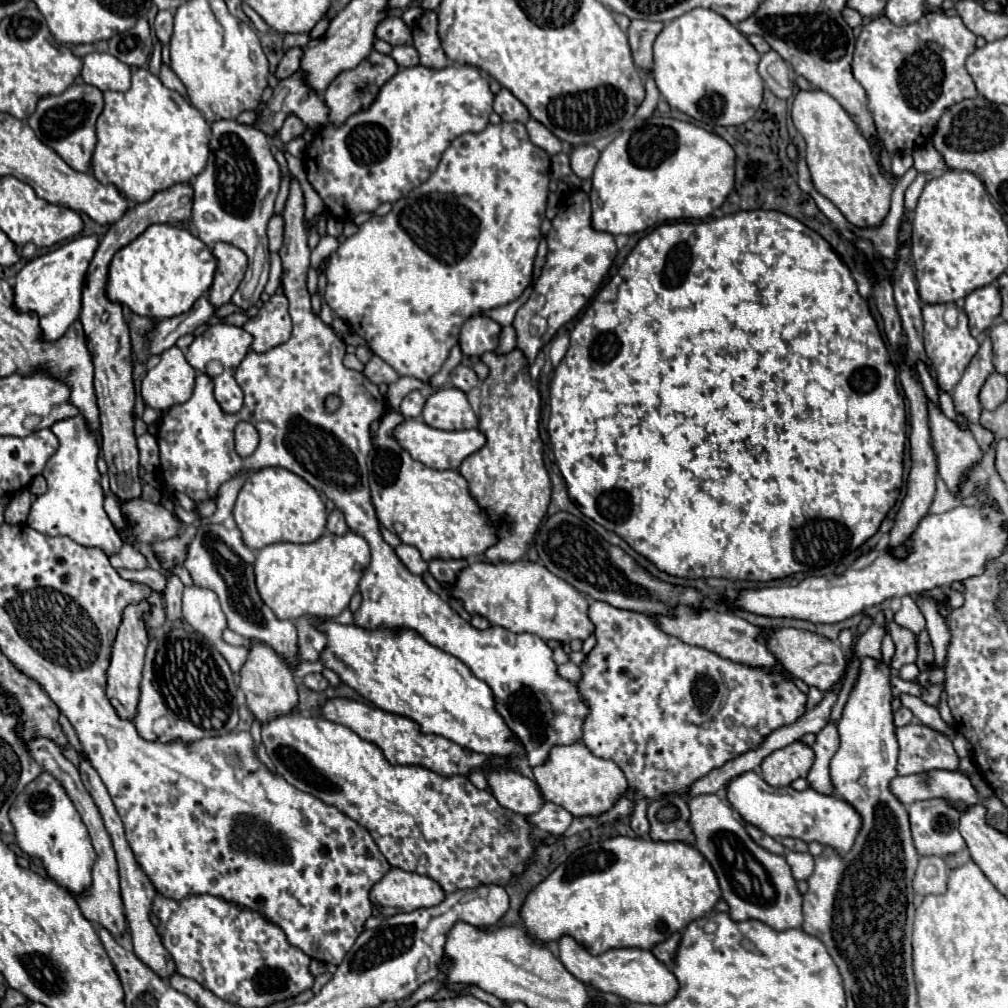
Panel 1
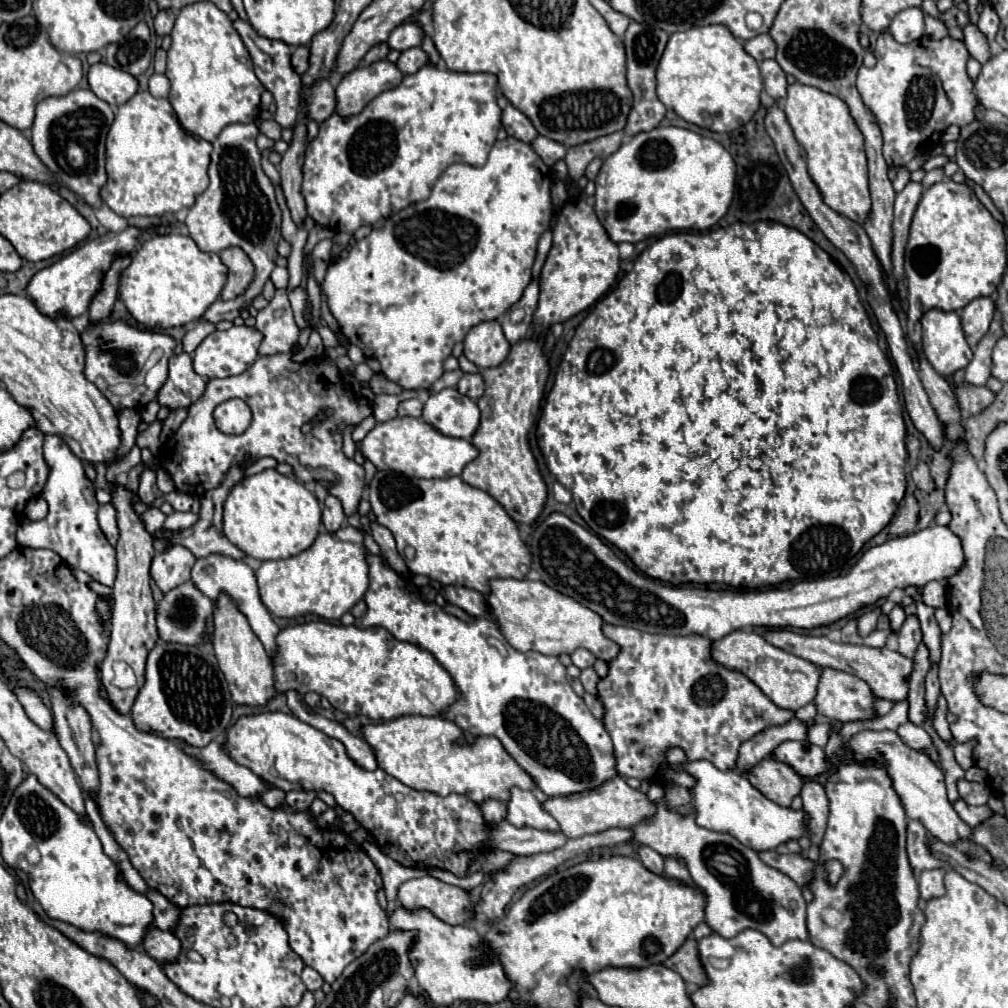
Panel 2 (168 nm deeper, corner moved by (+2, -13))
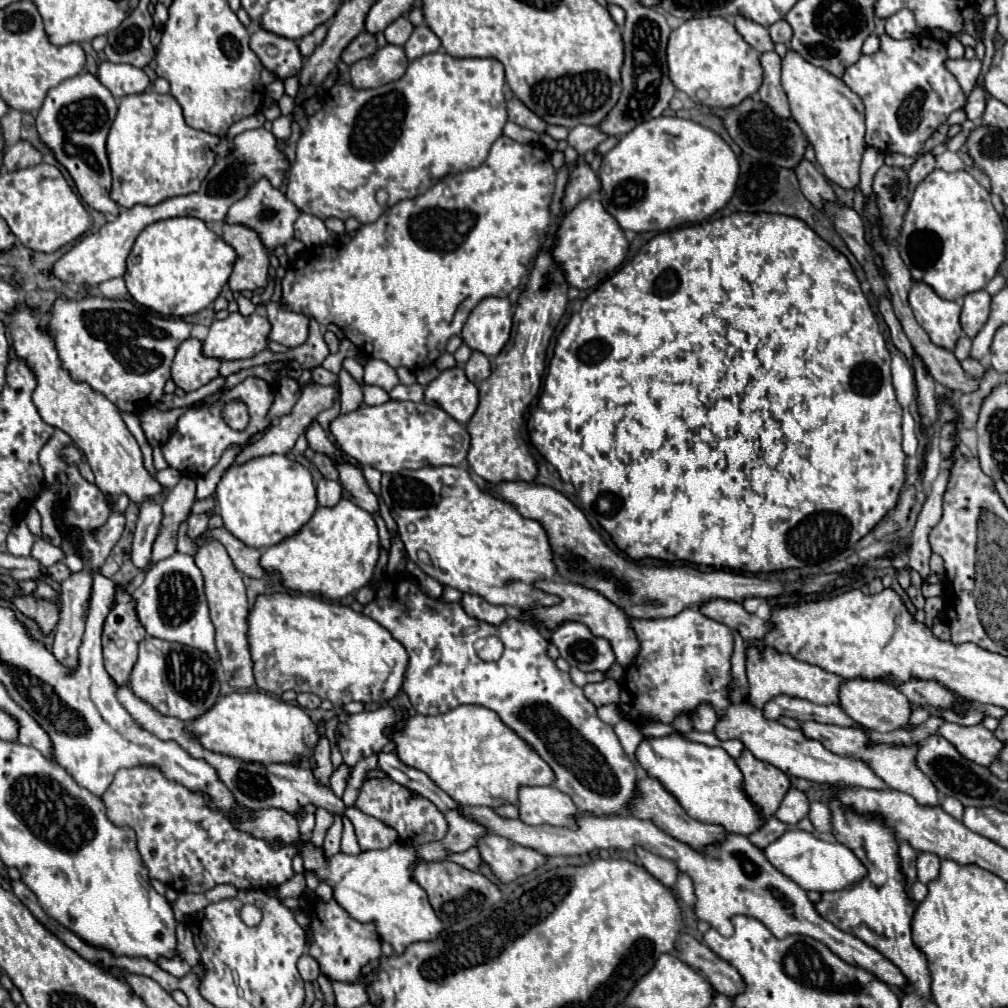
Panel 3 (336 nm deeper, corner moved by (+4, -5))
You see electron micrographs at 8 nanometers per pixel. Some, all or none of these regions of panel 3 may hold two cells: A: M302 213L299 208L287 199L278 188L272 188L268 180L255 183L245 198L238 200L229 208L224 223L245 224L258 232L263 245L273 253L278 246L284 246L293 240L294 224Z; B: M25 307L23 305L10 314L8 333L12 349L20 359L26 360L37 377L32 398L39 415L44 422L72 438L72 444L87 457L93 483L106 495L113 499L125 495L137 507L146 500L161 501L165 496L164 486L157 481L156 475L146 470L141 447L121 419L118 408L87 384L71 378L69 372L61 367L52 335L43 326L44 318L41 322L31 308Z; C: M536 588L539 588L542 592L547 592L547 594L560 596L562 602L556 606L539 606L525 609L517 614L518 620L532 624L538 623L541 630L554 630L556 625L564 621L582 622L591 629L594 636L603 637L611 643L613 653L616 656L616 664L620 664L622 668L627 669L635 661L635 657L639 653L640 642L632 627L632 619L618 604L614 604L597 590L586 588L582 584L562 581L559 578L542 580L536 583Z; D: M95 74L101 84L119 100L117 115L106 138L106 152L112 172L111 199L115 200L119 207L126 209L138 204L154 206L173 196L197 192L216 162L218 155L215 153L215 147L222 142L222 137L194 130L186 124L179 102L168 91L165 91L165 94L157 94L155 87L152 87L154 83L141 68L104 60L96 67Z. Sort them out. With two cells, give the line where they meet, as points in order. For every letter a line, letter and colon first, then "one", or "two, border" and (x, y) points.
A: one
B: one
C: one
D: two, border (152, 87), (141, 93), (124, 95), (119, 100)

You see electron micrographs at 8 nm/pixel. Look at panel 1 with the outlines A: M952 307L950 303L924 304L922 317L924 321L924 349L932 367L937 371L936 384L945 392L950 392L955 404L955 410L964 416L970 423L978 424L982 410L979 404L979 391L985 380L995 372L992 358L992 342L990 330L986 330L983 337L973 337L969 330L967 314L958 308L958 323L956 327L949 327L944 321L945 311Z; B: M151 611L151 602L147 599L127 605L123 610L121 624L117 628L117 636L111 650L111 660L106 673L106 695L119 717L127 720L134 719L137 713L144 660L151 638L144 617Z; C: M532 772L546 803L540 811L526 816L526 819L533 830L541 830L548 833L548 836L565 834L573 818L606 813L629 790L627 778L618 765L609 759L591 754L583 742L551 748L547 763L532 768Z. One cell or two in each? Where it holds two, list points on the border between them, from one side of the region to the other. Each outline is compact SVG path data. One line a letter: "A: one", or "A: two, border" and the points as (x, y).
A: two, border (980, 341), (977, 350), (966, 364), (960, 379), (954, 385), (951, 392)
B: one
C: two, border (546, 802), (558, 804), (574, 817)

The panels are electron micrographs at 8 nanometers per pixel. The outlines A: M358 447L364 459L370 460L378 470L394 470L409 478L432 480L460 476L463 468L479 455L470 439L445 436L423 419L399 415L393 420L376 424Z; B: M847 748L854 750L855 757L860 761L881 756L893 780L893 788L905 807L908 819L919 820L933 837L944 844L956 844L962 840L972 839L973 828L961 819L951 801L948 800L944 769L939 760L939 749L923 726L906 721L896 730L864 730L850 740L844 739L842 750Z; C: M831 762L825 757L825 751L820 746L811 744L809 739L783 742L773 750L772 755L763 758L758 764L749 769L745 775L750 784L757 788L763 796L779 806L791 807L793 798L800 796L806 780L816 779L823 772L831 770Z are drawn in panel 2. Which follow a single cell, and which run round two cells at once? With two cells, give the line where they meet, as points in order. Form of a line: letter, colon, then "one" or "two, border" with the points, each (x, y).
A: one
B: two, border (896, 730), (896, 733), (910, 747), (922, 751), (939, 765)
C: two, border (771, 756), (774, 756), (781, 762), (788, 763), (805, 781)

